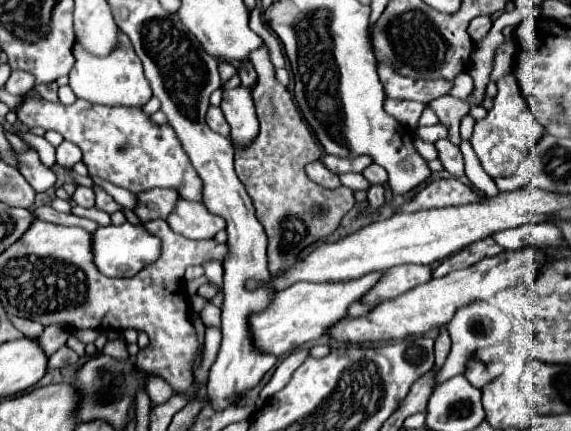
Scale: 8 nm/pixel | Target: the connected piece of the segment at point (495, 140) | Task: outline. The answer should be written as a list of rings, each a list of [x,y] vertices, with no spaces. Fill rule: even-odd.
[[[513,72],[503,76],[497,82],[497,88],[499,88],[499,92],[495,96],[493,108],[489,110],[489,114],[483,120],[479,120],[475,124],[475,132],[473,132],[473,138],[471,138],[471,146],[477,154],[483,170],[493,178],[515,174],[519,162],[527,156],[527,152],[531,152],[531,148],[545,134],[545,128],[539,126],[535,122],[535,118],[531,116],[523,96],[521,94],[515,96],[519,92],[519,86],[517,86],[517,80],[515,80]],[[505,94],[513,94],[513,96],[505,96]]]

